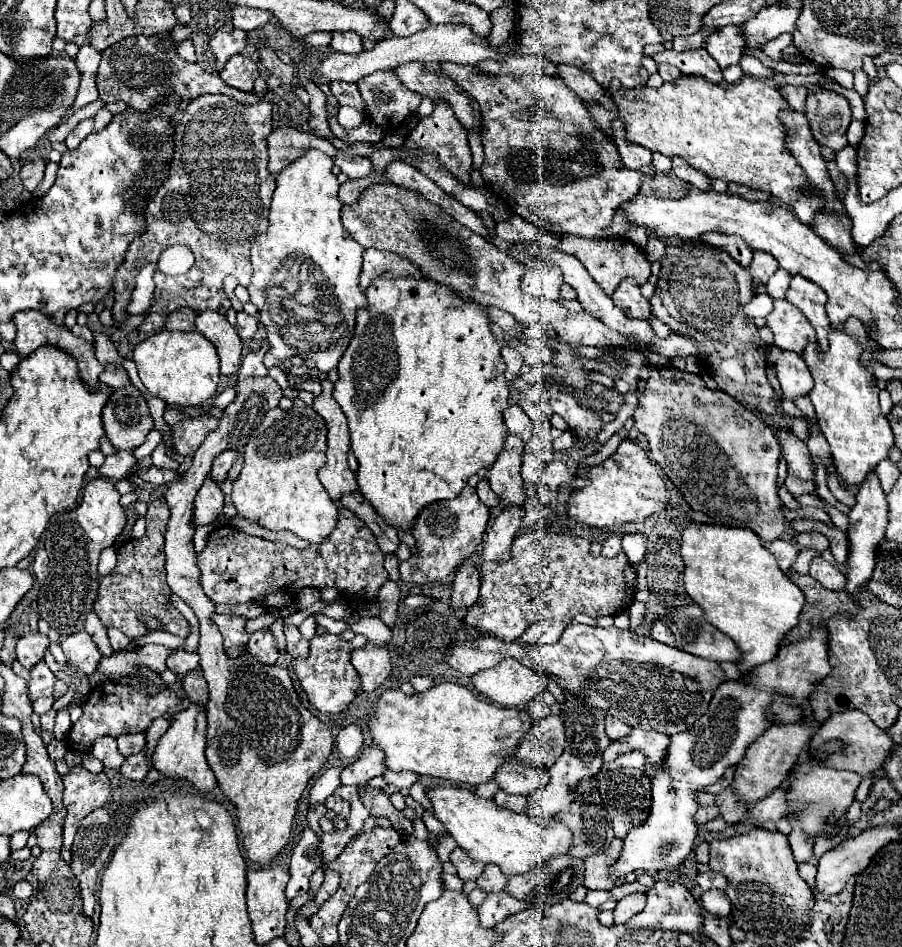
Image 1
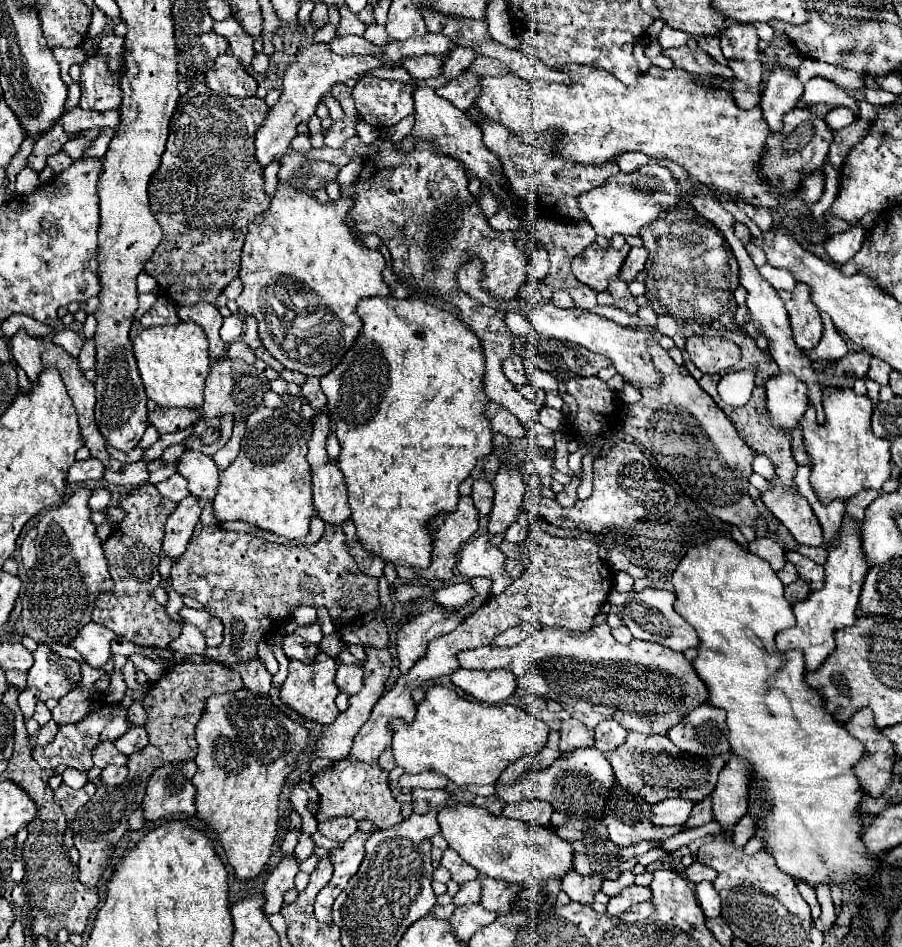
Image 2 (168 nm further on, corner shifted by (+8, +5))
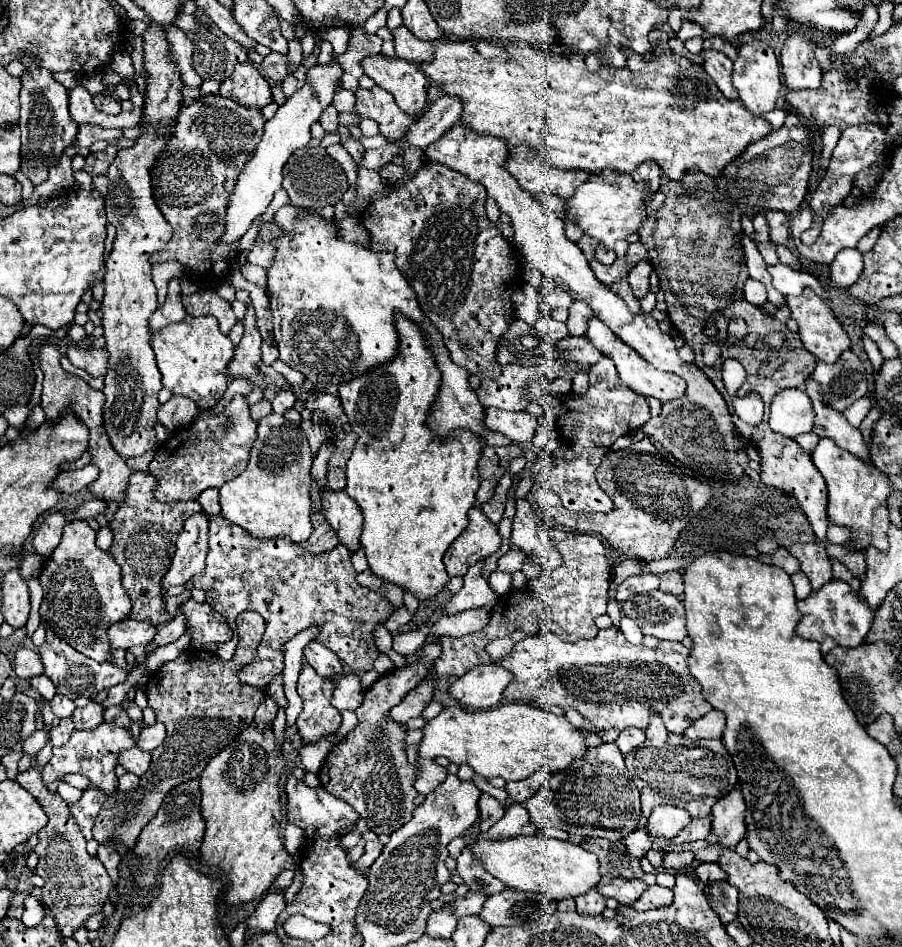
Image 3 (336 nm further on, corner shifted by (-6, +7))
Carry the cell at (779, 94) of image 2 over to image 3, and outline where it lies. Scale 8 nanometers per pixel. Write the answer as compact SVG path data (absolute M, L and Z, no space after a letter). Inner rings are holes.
M792 30L782 46L780 64L784 74L784 84L790 90L818 88L822 78L822 68L814 56L816 42L804 30Z

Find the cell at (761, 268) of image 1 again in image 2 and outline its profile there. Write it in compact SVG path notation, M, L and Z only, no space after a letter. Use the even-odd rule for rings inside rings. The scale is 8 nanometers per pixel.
M748 242L746 244L746 250L748 250L748 254L750 254L750 258L754 260L754 264L760 268L764 262L766 262L766 256L764 256L764 250L758 246L758 244L754 244L754 242Z

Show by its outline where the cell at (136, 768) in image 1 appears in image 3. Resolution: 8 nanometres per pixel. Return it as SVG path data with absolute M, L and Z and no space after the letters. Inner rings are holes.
M126 772L124 776L120 776L120 784L118 784L118 786L120 786L120 790L124 790L124 792L134 792L136 786L138 786L138 782L140 782L138 776Z

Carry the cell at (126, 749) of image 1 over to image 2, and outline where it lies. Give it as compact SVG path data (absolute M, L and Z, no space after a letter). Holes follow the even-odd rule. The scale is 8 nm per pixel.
M130 726L128 732L114 742L114 746L126 756L130 756L132 752L138 752L140 748L144 748L144 744L148 744L148 736L146 736L146 730L140 726Z

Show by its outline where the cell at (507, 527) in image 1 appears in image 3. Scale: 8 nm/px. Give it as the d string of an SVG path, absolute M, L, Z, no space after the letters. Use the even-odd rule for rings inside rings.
M484 562L470 566L470 570L464 576L462 590L454 594L450 602L446 602L446 606L442 608L444 616L452 616L478 606L490 606L490 608L494 606L494 592L490 592L488 582L480 576L482 568L484 568Z

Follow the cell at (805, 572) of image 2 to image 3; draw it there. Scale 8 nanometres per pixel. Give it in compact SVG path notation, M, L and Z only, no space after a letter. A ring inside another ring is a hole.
M814 540L810 544L792 544L790 554L798 558L800 570L808 576L812 590L820 590L824 584L832 580L832 562L824 550L824 542Z

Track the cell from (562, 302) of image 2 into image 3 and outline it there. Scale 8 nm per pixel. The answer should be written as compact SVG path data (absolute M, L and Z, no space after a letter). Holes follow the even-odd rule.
M572 302L572 306L568 308L570 316L568 316L568 332L570 336L584 336L588 330L588 320L592 318L590 314L590 306L586 306L586 302Z

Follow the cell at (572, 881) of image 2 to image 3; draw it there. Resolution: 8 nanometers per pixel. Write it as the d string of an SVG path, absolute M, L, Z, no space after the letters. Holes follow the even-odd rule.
M596 888L590 890L590 894L584 894L584 898L576 900L576 912L582 916L598 916L604 912L604 908L604 898Z

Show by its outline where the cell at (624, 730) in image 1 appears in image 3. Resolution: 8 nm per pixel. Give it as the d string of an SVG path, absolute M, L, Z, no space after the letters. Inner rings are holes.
M626 728L626 730L622 730L620 736L616 738L616 746L620 748L622 754L628 754L628 752L632 752L634 748L638 748L644 740L646 740L644 730L638 730L638 728Z

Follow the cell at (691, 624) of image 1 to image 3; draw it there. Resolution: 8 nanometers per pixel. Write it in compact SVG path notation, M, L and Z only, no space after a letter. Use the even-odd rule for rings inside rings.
M660 590L648 594L634 594L622 602L622 614L638 624L642 634L656 636L658 640L684 640L686 622L684 606L678 596Z

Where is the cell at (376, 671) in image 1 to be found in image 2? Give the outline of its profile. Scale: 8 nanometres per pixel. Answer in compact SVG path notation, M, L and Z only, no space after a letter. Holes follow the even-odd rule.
M340 664L338 674L336 674L336 684L338 684L340 692L348 692L348 694L360 692L362 686L364 686L364 670L362 670L362 666Z

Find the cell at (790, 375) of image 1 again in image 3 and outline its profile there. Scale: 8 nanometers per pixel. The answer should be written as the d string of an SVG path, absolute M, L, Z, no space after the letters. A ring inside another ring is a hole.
M782 390L770 406L770 428L788 438L812 430L814 410L808 394L802 390Z

